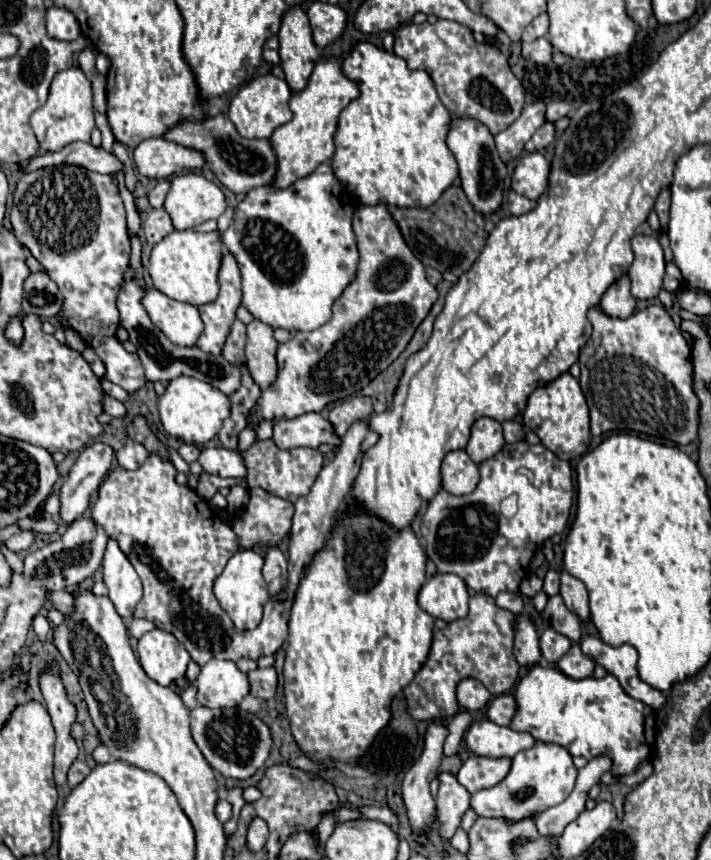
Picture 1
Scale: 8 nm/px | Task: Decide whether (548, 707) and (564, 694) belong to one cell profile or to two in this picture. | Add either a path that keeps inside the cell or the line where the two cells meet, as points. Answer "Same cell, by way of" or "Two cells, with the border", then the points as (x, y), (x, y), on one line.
Same cell, by way of (553, 695)

